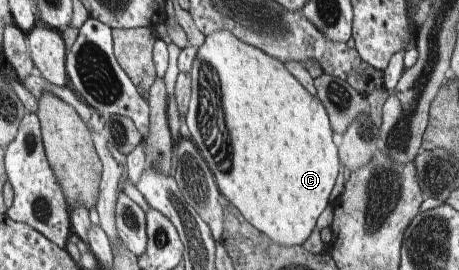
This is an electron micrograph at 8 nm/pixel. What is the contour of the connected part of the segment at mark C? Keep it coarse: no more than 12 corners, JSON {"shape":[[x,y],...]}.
{"shape":[[229,29],[189,72],[220,193],[302,245],[341,168],[323,104]]}

